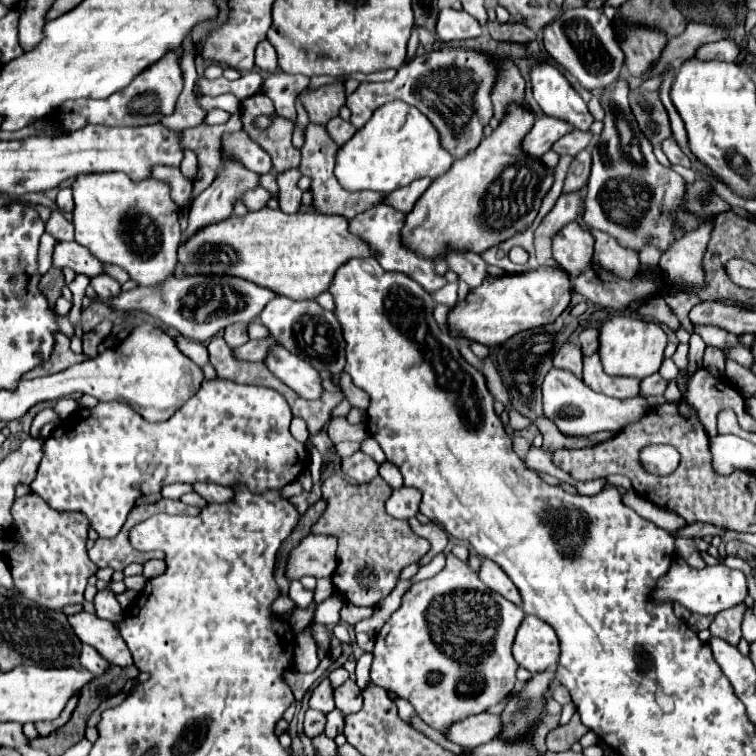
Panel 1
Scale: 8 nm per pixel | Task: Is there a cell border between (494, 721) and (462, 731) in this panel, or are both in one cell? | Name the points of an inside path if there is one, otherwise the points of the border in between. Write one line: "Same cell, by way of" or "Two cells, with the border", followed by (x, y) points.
Same cell, by way of (478, 728)

